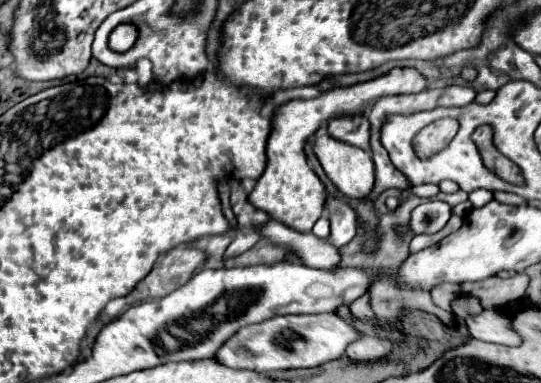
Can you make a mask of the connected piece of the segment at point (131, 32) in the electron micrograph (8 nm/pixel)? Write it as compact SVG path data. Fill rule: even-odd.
M122 23L110 33L110 47L112 51L124 53L134 47L136 39L138 39L138 27L132 23Z

